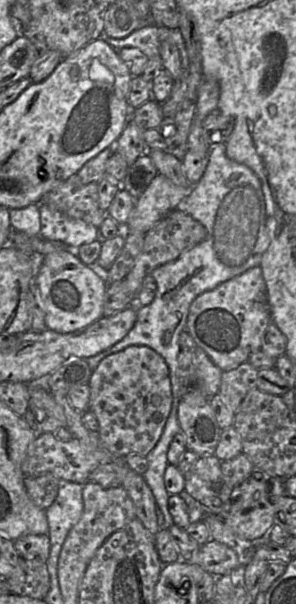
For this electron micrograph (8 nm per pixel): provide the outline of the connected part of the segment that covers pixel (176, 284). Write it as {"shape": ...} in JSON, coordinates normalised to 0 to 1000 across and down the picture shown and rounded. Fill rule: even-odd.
{"shape":[[[760,238],[713,240],[703,272],[679,296],[642,311],[639,321],[605,341],[622,351],[676,368],[696,379],[696,394],[618,417],[595,430],[520,445],[507,454],[524,460],[530,480],[507,505],[459,507],[463,528],[449,543],[399,568],[368,578],[294,593],[318,614],[361,589],[416,581],[429,575],[500,573],[557,596],[571,609],[581,647],[581,671],[551,715],[510,748],[493,755],[497,780],[480,786],[507,808],[530,839],[547,846],[557,868],[588,869],[571,848],[554,783],[568,772],[564,748],[588,722],[611,714],[601,697],[608,641],[601,627],[605,558],[625,545],[639,508],[676,487],[726,478],[743,470],[875,440],[909,396],[899,379],[899,331],[872,291],[834,275],[774,263]]]}

